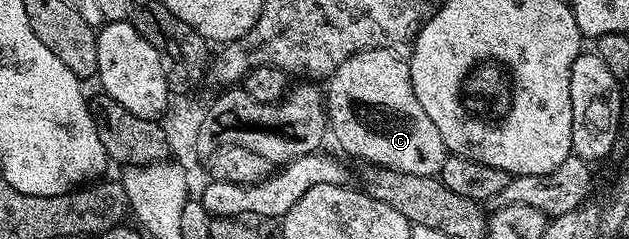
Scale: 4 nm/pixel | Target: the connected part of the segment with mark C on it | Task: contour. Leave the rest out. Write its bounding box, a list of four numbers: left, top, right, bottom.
[326,49,446,176]

